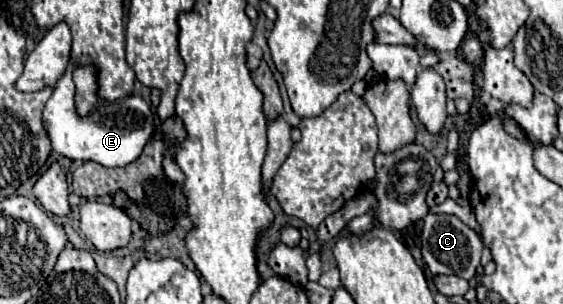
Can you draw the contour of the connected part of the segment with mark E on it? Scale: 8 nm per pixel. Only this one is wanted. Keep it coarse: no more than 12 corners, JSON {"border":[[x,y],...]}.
{"border":[[74,61],[42,112],[52,152],[134,162],[154,130],[140,96],[80,118]]}

